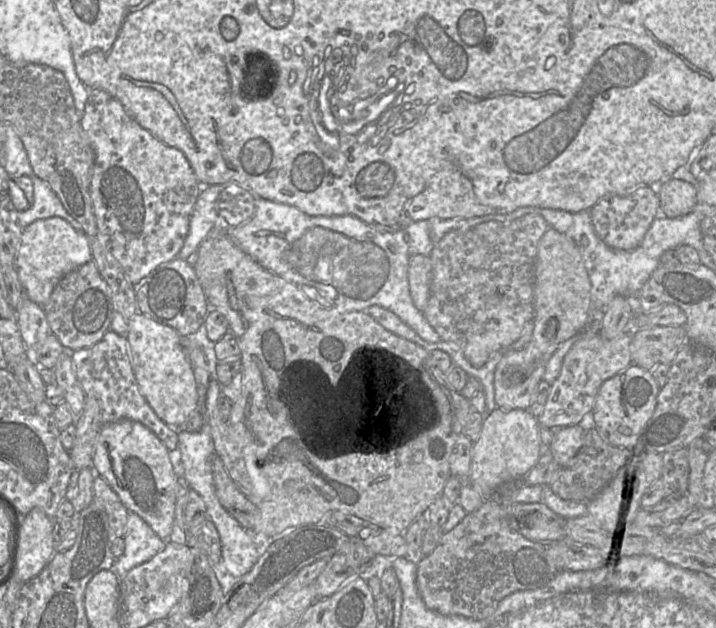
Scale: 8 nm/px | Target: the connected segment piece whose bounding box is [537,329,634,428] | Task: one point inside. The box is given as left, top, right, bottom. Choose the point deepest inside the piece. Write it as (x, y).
(591, 360)

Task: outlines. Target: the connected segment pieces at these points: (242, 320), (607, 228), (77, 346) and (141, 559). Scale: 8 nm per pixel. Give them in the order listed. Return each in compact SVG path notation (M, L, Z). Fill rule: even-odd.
M218 224L202 241L200 244L195 256L191 260L196 276L203 288L205 296L207 298L208 304L211 307L211 310L216 310L221 313L228 321L229 331L237 339L238 346L241 351L240 361L242 364L241 374L241 395L238 402L232 404L232 410L230 419L225 424L232 428L236 432L236 442L240 453L242 454L245 468L248 474L248 477L252 483L252 494L249 495L248 499L255 506L258 507L257 512L257 524L253 529L253 533L257 540L260 543L262 549L267 547L272 540L273 536L289 531L299 526L308 525L308 524L327 524L326 517L334 513L344 513L351 514L363 520L369 521L381 528L388 529L390 531L401 532L404 534L406 529L417 519L422 518L429 506L436 501L439 497L442 496L445 484L450 477L450 456L454 450L455 446L455 434L451 428L451 403L449 398L445 395L440 386L445 386L449 390L455 390L461 392L464 388L466 382L468 381L469 376L467 373L456 366L451 357L442 350L428 350L412 341L409 341L405 338L402 338L387 329L381 326L376 322L370 315L367 314L367 311L341 311L334 306L331 307L321 307L315 301L312 301L308 296L302 291L302 287L307 285L297 285L287 280L284 280L278 275L273 275L263 269L258 263L256 263L247 253L245 253L230 236L224 231L223 227L228 226L225 224Z
M642 186L625 196L606 196L590 210L590 217L597 236L609 247L630 251L638 247L653 220L660 214L657 193L649 186Z
M93 261L65 275L43 309L50 332L58 338L66 351L77 351L98 343L111 330L112 317L116 312L110 289Z
M129 512L123 536L125 548L110 569L118 581L134 567L141 565L162 552L166 542L137 514Z

